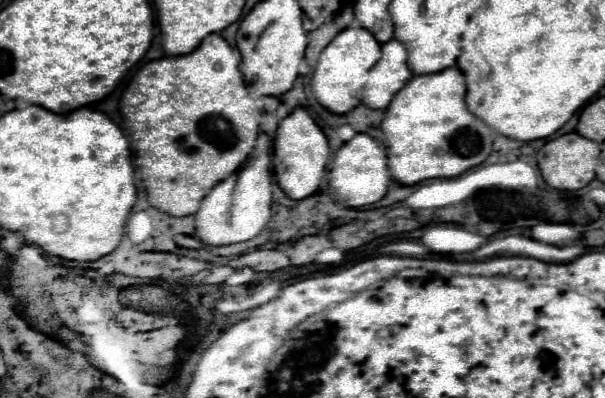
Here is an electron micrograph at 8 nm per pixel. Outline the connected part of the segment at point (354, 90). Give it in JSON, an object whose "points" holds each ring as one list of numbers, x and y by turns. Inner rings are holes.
{"points":[[346,27,340,31,320,53,318,65,312,77,314,97,322,107,332,113,348,113,360,103,360,79,368,73,368,69,380,59,380,43,376,37,362,27]]}

